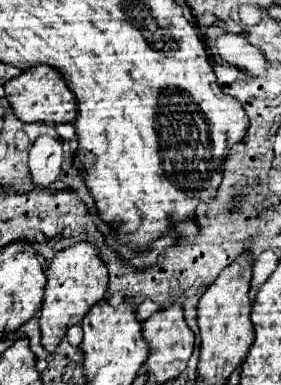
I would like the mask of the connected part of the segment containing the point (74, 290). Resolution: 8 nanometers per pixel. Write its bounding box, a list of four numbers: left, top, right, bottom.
[39,244,107,354]

